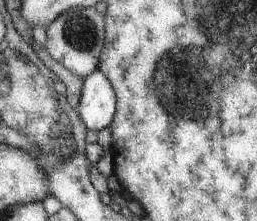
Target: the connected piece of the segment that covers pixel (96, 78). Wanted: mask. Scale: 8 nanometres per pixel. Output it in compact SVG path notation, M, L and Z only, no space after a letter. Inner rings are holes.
M99 69L84 79L76 109L87 130L99 132L110 126L116 113L115 101L115 91Z

